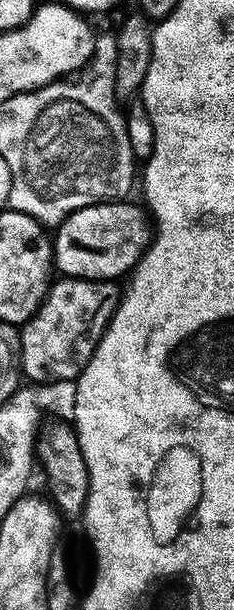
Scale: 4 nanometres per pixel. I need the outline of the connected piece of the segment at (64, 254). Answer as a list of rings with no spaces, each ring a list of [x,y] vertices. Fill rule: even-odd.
[[[113,200],[78,208],[66,215],[55,227],[52,238],[55,269],[63,277],[85,278],[91,282],[123,279],[140,261],[150,240],[149,219],[137,206],[132,200]]]

